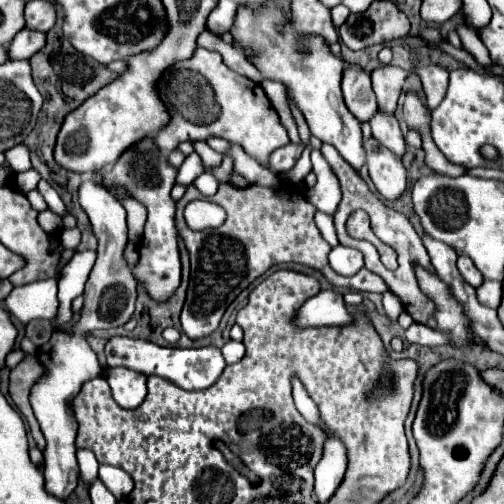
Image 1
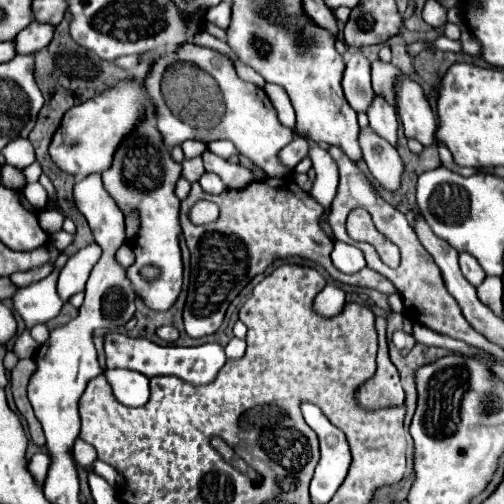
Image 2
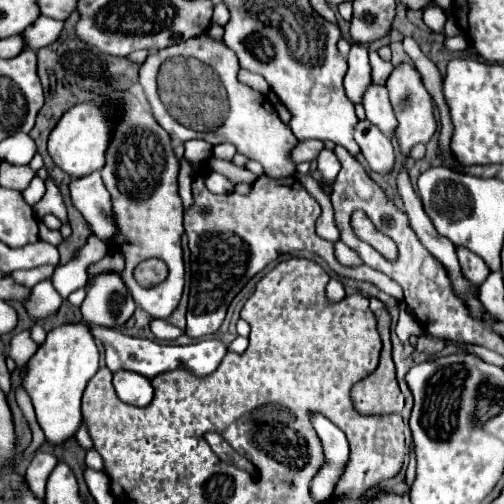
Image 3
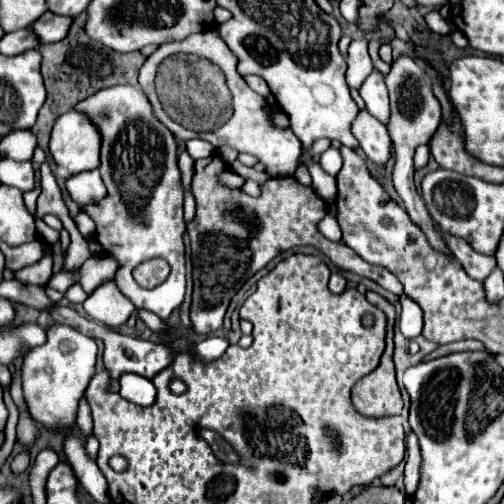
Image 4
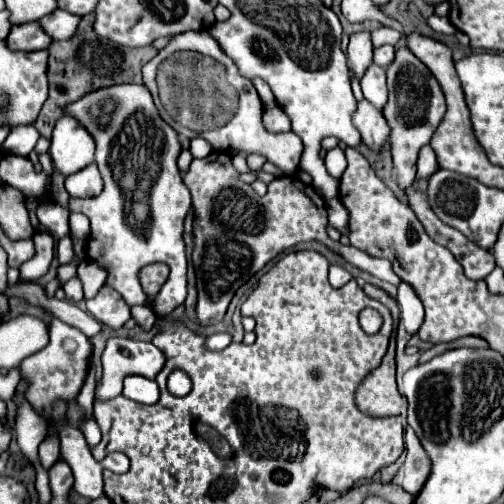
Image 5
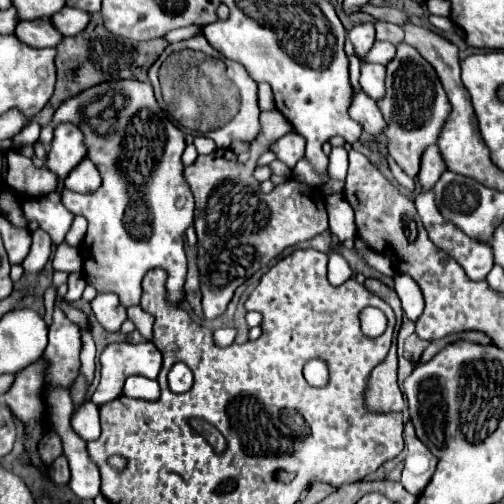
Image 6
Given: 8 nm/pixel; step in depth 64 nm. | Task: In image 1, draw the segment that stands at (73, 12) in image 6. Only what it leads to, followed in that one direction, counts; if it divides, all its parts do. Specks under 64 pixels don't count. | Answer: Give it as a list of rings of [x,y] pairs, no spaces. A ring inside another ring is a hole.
[[[20,30],[14,40],[8,46],[10,60],[26,60],[32,54],[36,54],[40,48],[46,44],[46,32],[36,32],[36,30]]]

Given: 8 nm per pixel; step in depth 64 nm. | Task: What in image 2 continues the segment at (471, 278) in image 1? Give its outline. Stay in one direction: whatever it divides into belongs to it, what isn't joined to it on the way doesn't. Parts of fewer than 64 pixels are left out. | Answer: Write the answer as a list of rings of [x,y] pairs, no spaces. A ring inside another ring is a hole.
[[[466,252],[460,254],[460,270],[462,270],[464,278],[466,278],[470,284],[474,284],[474,286],[482,284],[482,280],[486,278],[486,274],[484,274],[482,266],[478,264],[478,260],[476,260],[472,254],[466,254]]]

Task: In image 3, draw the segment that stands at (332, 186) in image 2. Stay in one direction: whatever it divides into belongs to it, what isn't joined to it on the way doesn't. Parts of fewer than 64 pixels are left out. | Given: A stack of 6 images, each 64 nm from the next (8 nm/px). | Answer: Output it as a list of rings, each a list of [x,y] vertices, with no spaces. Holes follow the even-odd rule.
[[[324,148],[320,154],[318,154],[318,170],[322,174],[322,178],[326,182],[334,182],[338,170],[341,169],[341,164],[335,155],[333,150]]]

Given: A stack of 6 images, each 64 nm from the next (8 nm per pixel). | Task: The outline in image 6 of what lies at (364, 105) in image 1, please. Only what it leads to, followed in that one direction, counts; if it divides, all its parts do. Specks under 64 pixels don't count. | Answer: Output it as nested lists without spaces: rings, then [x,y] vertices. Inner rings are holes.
[[[360,22],[348,32],[350,42],[356,46],[356,56],[362,58],[374,44],[374,24],[372,22]]]

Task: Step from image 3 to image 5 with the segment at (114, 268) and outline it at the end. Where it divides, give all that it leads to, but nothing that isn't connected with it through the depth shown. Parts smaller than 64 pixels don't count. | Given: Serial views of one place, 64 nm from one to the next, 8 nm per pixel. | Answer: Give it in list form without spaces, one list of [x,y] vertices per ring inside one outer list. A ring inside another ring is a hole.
[[[82,262],[78,266],[78,276],[84,284],[84,300],[90,300],[92,296],[96,296],[96,292],[104,286],[104,280],[106,280],[106,272],[94,262]]]

